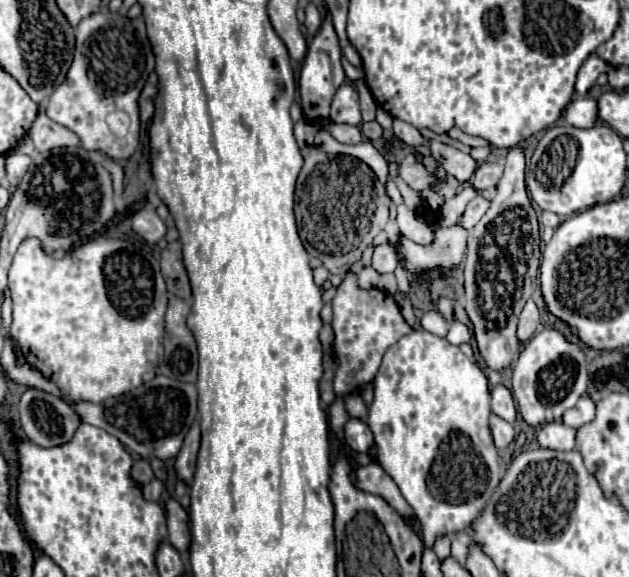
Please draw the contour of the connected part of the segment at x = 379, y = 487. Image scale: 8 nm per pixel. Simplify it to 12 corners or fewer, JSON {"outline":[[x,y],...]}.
{"outline":[[378,465],[356,471],[358,487],[386,499],[402,517],[414,513],[396,483]]}

